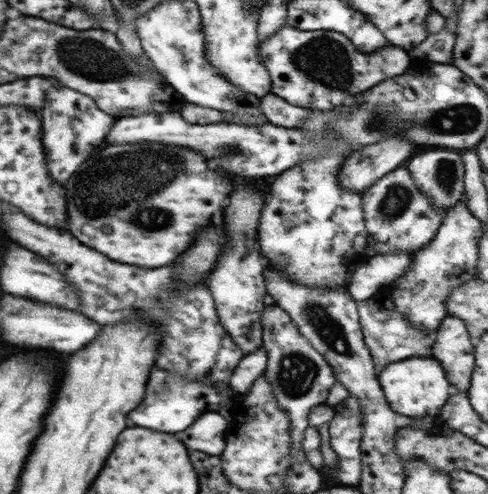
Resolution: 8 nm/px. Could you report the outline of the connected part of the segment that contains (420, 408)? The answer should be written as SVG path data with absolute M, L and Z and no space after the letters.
M405 358L388 365L378 374L381 389L387 398L387 403L395 412L409 418L422 418L427 415L437 415L449 400L452 388L447 381L446 372L438 359Z

